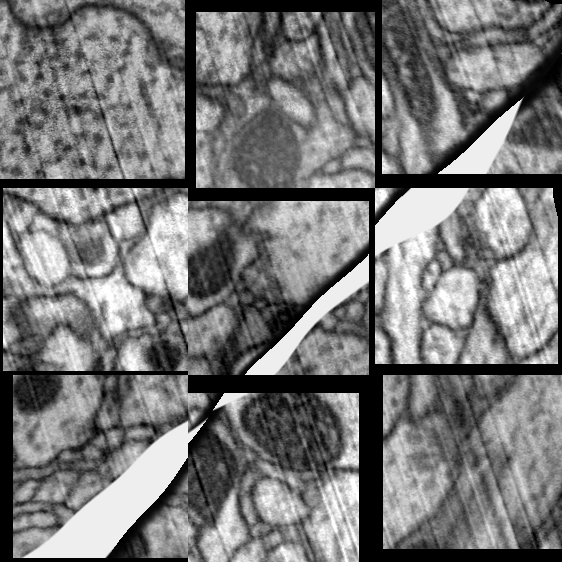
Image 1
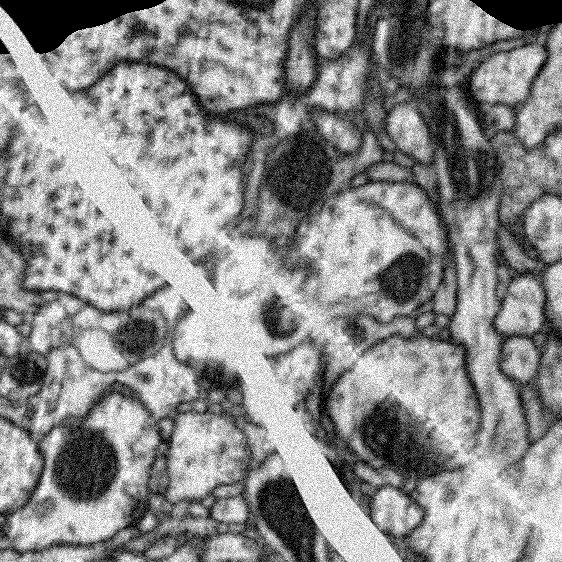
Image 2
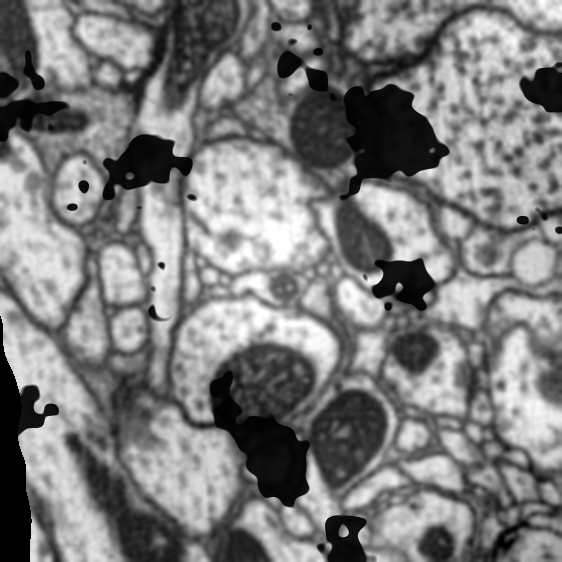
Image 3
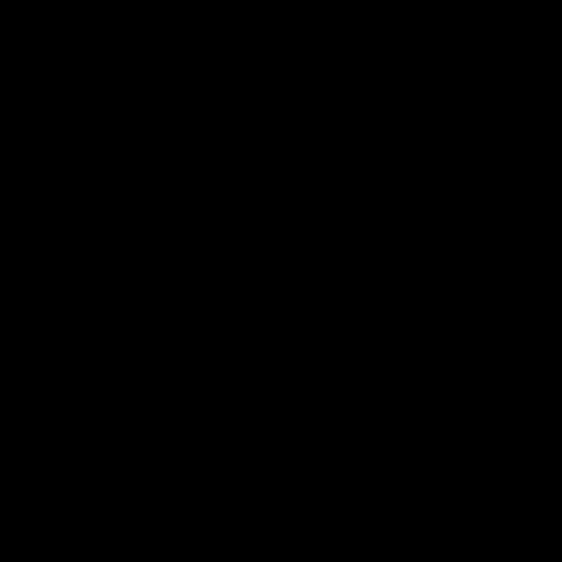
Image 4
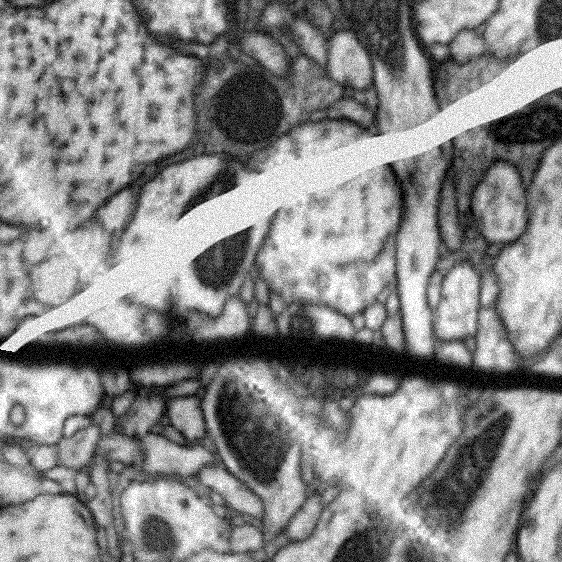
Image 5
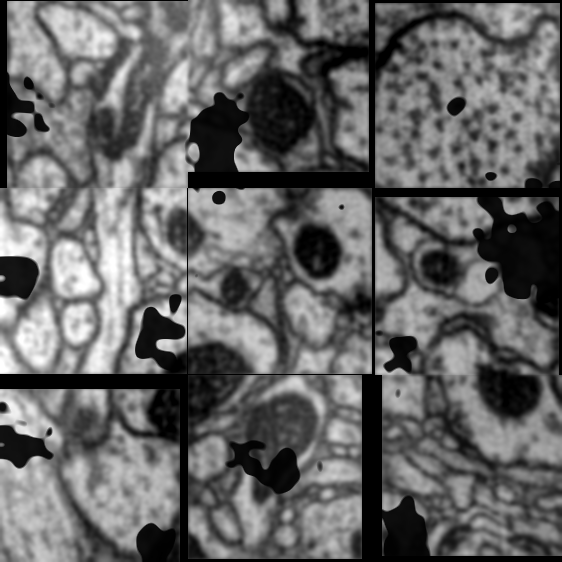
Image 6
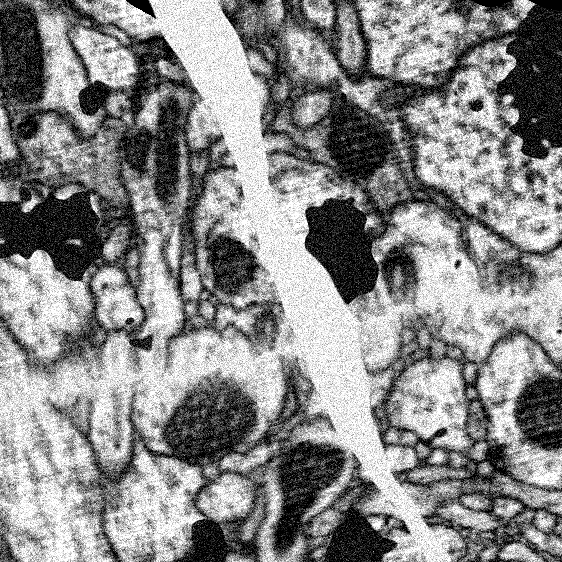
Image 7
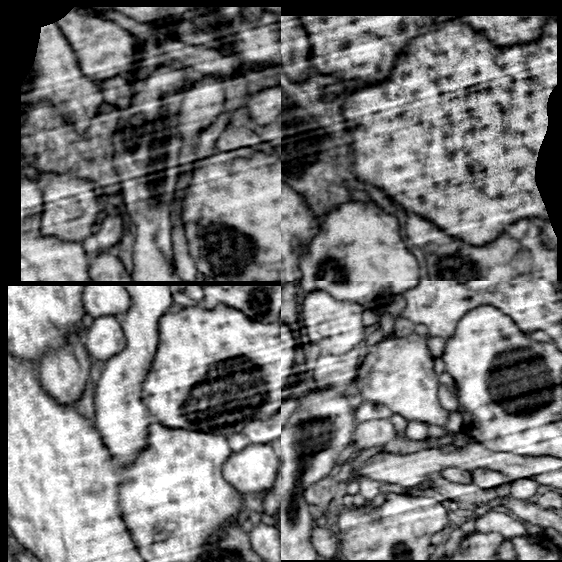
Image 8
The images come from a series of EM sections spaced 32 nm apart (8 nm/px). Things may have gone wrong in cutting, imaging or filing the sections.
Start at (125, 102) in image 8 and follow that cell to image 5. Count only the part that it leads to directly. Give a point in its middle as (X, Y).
(466, 44)

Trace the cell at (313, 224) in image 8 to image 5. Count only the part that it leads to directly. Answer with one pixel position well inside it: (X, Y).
(338, 217)

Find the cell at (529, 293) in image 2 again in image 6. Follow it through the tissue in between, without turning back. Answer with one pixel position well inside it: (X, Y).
(71, 277)

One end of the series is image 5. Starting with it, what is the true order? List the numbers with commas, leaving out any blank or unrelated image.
5, 3, 1, 6, 2, 7, 8

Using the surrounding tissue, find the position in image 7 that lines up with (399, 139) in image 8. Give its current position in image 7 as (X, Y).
(459, 146)

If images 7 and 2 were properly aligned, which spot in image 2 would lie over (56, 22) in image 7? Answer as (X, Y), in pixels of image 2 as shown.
(561, 40)

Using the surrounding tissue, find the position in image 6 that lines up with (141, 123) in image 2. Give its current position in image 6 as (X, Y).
(441, 77)

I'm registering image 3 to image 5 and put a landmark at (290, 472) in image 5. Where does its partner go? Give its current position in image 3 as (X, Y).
(311, 474)

